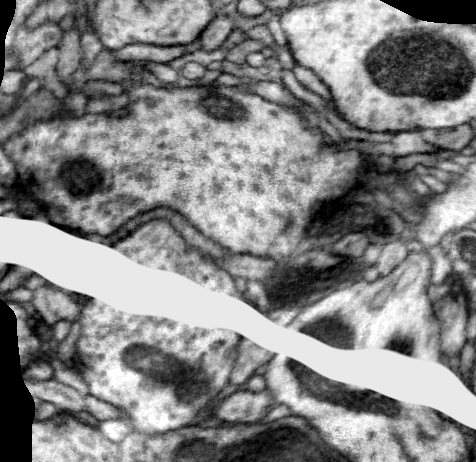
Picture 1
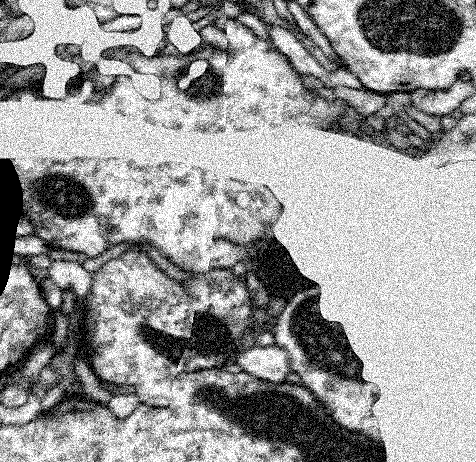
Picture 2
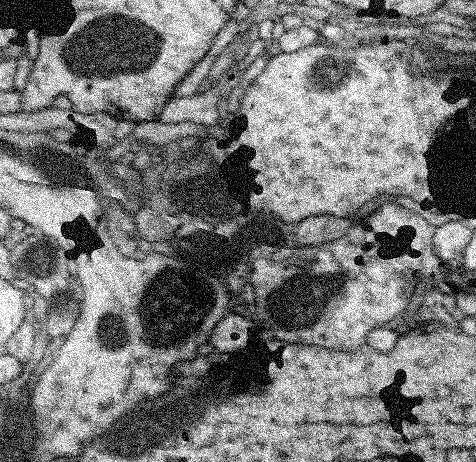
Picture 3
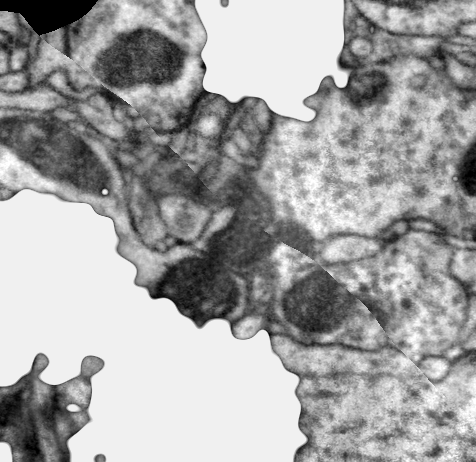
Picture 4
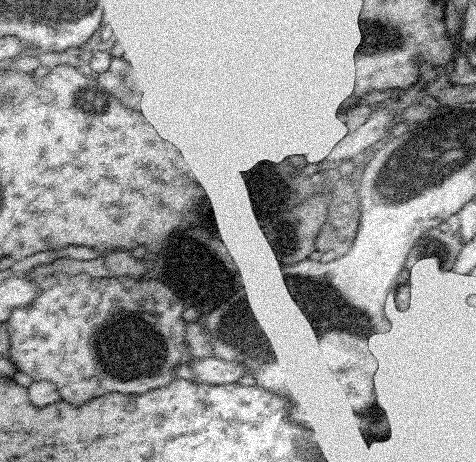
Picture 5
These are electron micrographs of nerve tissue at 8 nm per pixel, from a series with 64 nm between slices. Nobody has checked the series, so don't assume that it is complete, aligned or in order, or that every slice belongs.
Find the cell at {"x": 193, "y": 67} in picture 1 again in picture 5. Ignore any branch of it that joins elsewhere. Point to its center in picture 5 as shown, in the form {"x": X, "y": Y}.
{"x": 102, "y": 62}

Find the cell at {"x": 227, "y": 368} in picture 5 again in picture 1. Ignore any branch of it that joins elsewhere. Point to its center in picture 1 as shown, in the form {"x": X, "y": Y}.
{"x": 240, "y": 407}

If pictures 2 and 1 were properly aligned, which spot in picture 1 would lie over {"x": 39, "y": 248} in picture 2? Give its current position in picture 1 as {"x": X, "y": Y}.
{"x": 32, "y": 282}

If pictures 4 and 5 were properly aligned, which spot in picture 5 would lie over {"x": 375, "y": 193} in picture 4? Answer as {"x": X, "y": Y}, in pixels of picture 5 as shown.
{"x": 95, "y": 212}

